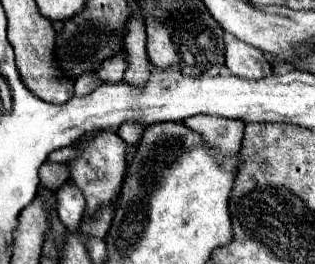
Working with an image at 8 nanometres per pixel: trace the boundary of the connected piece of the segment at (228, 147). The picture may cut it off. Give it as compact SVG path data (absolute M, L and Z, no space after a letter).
M194 115L186 119L186 125L202 133L206 143L210 143L220 153L234 155L242 145L244 123L238 123L236 119L222 119L214 115Z

